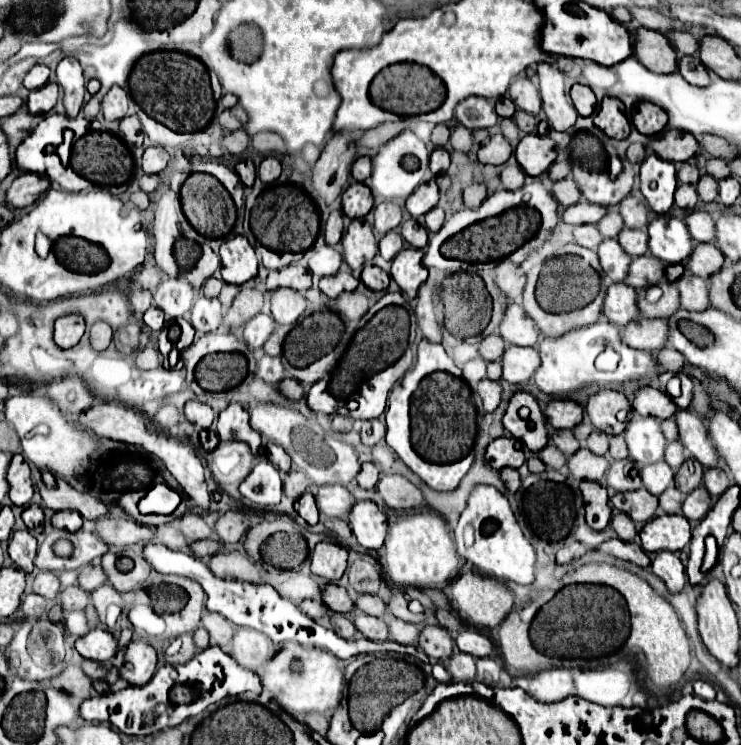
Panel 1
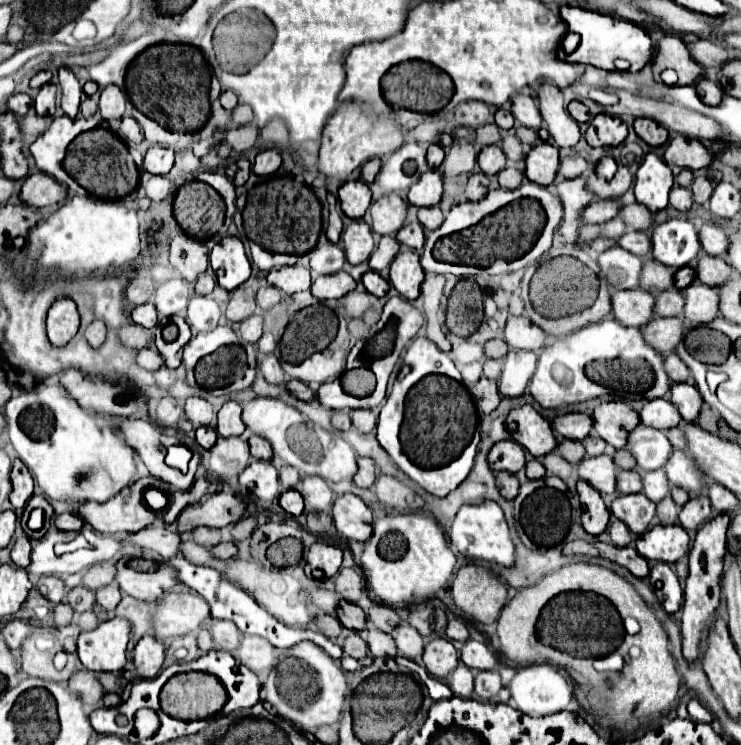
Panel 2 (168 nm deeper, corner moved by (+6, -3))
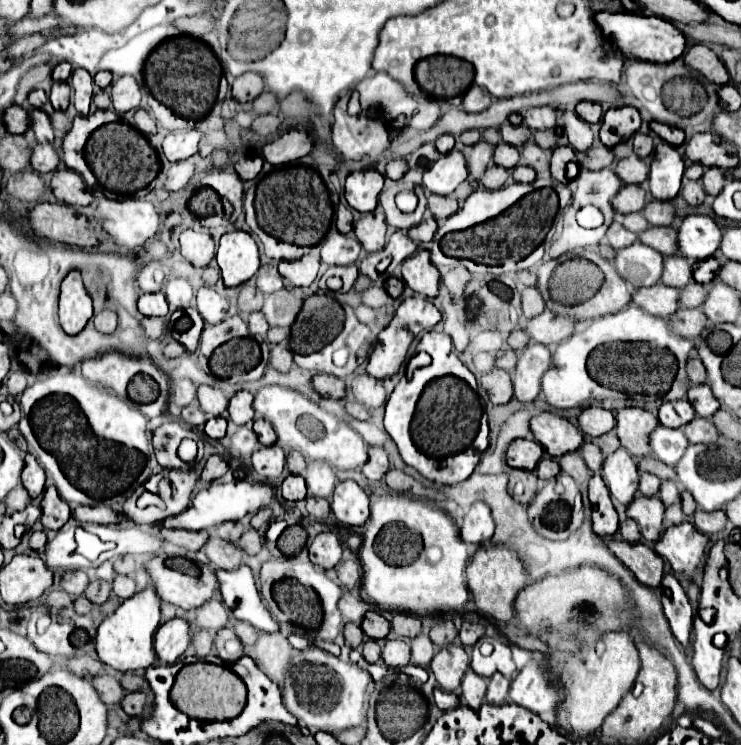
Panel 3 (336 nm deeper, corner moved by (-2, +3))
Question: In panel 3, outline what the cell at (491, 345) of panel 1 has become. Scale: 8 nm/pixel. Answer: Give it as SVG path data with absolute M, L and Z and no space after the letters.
M513 330L507 338L507 344L513 350L523 350L529 344L529 334L525 334L525 330Z

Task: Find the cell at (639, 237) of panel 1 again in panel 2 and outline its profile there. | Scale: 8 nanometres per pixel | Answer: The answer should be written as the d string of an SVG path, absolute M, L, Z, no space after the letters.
M627 232L619 238L619 246L635 256L647 256L651 252L651 238L647 232Z

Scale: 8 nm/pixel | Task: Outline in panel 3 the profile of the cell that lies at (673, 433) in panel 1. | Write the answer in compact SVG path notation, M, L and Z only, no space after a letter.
M695 416L695 420L691 420L691 424L687 424L683 430L685 430L685 436L689 438L691 444L697 444L697 442L709 444L719 438L719 430L715 428L715 424L709 418Z

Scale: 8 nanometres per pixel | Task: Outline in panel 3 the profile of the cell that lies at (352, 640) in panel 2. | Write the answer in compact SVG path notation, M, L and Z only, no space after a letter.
M367 640L365 644L363 644L363 658L369 662L369 664L375 664L375 662L379 662L379 658L381 658L381 646L379 646L379 642L375 640Z

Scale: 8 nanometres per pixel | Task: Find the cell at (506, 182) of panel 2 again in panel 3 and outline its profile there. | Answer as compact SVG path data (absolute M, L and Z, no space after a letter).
M517 166L513 169L512 176L516 182L532 183L536 178L536 172L529 166Z

